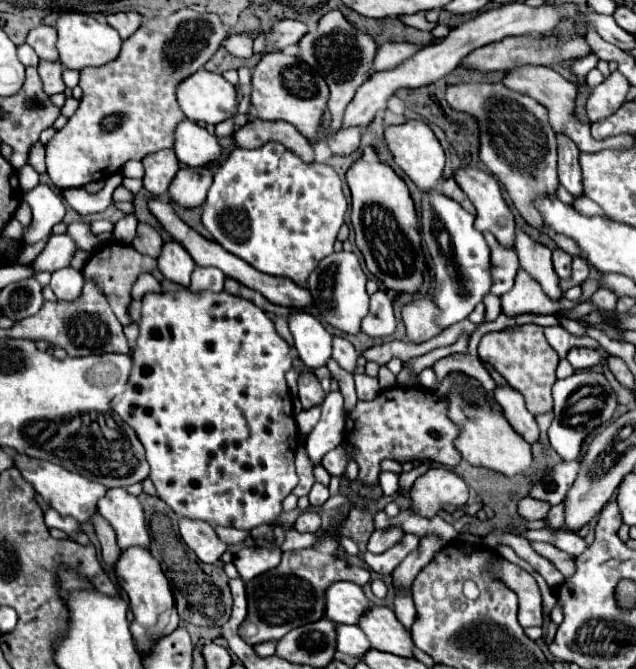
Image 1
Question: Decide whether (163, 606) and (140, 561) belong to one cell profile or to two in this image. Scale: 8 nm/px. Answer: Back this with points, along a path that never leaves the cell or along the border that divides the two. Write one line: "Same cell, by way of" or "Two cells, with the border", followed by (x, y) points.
Same cell, by way of (159, 593)

